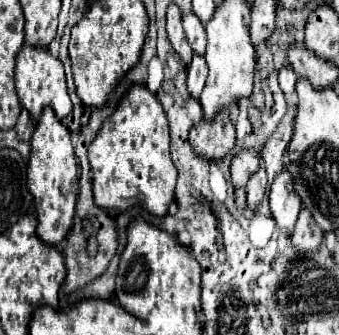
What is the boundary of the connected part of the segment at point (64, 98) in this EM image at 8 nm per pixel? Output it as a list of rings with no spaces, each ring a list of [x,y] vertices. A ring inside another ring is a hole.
[[[28,43],[22,45],[22,49],[16,57],[16,91],[18,91],[22,105],[30,111],[30,115],[34,119],[38,119],[44,105],[50,105],[58,119],[64,119],[72,111],[72,103],[66,93],[66,79],[64,79],[62,61],[58,57],[54,57],[42,45],[28,45]]]

